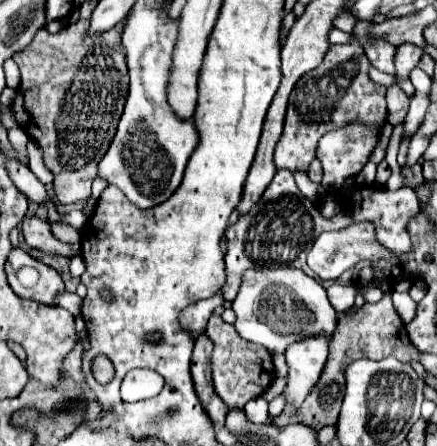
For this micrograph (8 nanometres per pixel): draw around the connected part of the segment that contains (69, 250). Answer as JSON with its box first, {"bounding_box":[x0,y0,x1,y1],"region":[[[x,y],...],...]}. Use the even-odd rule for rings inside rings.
{"bounding_box":[21,215,79,257],"region":[[[35,215],[27,217],[21,223],[21,233],[23,233],[29,247],[41,249],[45,253],[57,253],[57,255],[63,255],[63,257],[71,257],[71,255],[79,253],[79,243],[67,245],[67,243],[57,241],[51,233],[51,225],[47,221],[35,217]]]}

